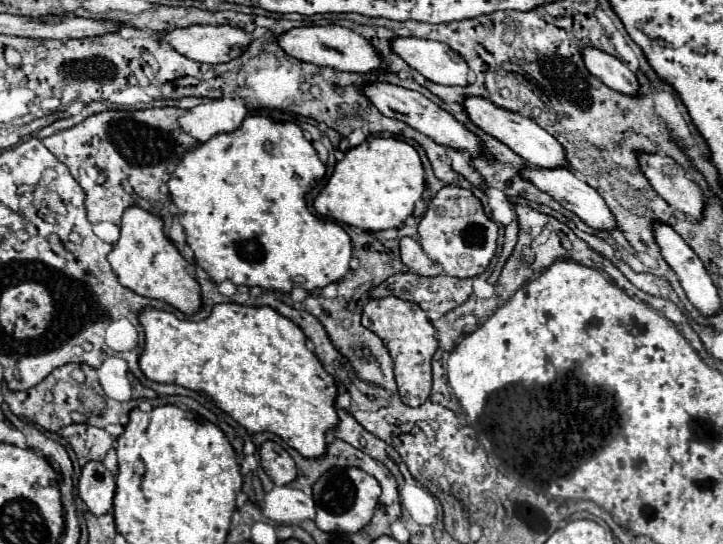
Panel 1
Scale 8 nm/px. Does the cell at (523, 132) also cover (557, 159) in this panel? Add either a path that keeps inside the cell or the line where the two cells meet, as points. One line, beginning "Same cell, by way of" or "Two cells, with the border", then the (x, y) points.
Same cell, by way of (549, 155)

